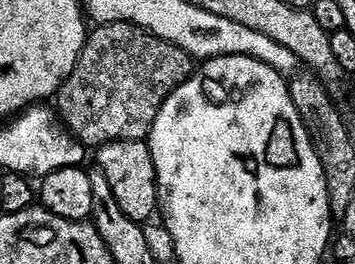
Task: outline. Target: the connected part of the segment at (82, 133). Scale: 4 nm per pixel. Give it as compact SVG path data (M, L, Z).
M101 24L93 27L90 35L85 39L84 48L80 51L78 62L74 66L74 70L68 75L68 79L60 85L60 90L54 97L54 104L57 104L55 104L55 107L58 109L58 115L64 127L85 146L99 146L110 142L118 142L119 140L147 140L152 134L152 127L166 102L166 98L170 98L172 91L186 83L192 77L193 71L193 57L182 51L177 44L171 44L169 40L164 40L160 36L153 36L145 28L138 28L134 24Z

